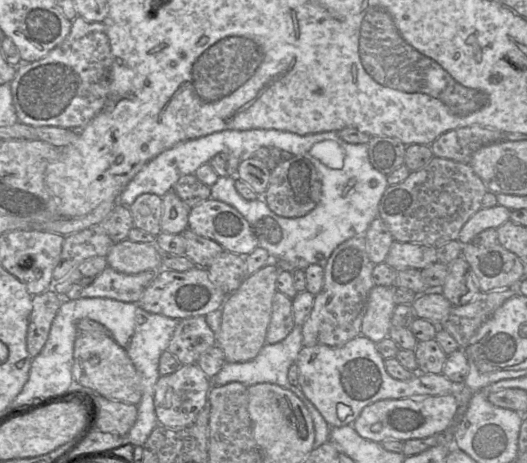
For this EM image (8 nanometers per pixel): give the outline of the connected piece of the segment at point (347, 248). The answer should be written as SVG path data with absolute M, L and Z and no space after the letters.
M364 234L356 235L336 247L324 267L322 290L315 295L312 310L301 325L303 346L338 347L362 335L361 326L368 296L374 286L374 266L368 256Z

